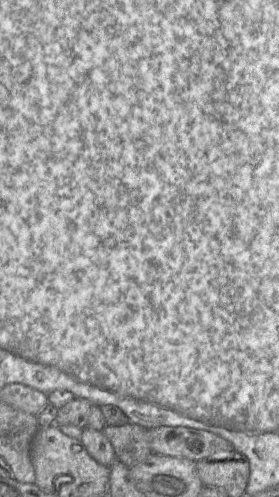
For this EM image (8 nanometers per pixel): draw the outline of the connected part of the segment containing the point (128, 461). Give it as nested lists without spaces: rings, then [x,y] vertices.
[[[134,424],[122,426],[106,425],[103,434],[111,442],[116,459],[128,468],[145,461],[152,453],[149,443],[149,430]]]

